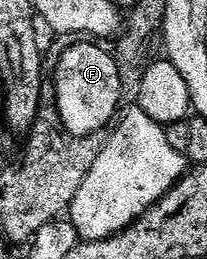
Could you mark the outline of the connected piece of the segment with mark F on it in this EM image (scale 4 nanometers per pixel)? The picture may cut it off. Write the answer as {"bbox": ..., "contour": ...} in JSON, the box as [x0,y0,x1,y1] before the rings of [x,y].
{"bbox":[55,40,121,137],"contour":[[[79,40],[67,49],[55,72],[57,110],[61,127],[73,137],[86,137],[104,131],[120,109],[121,80],[114,55],[89,40]]]}

